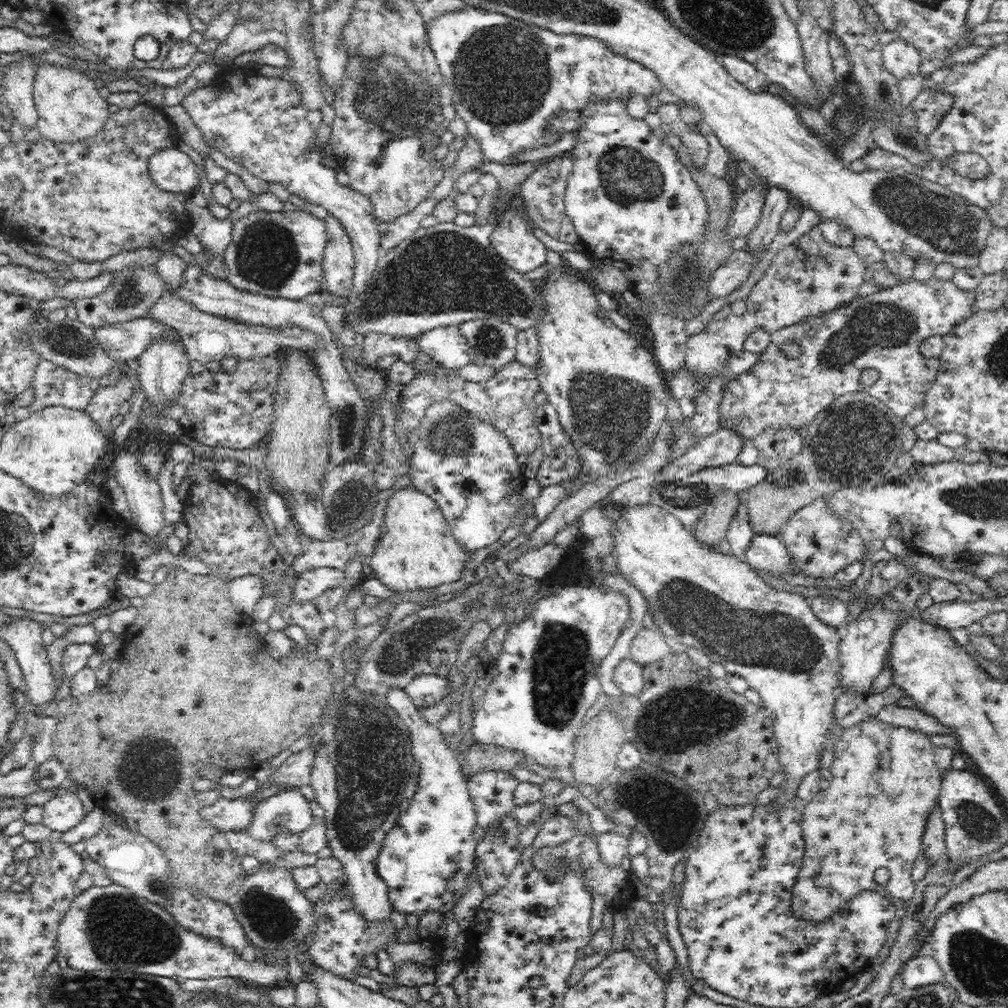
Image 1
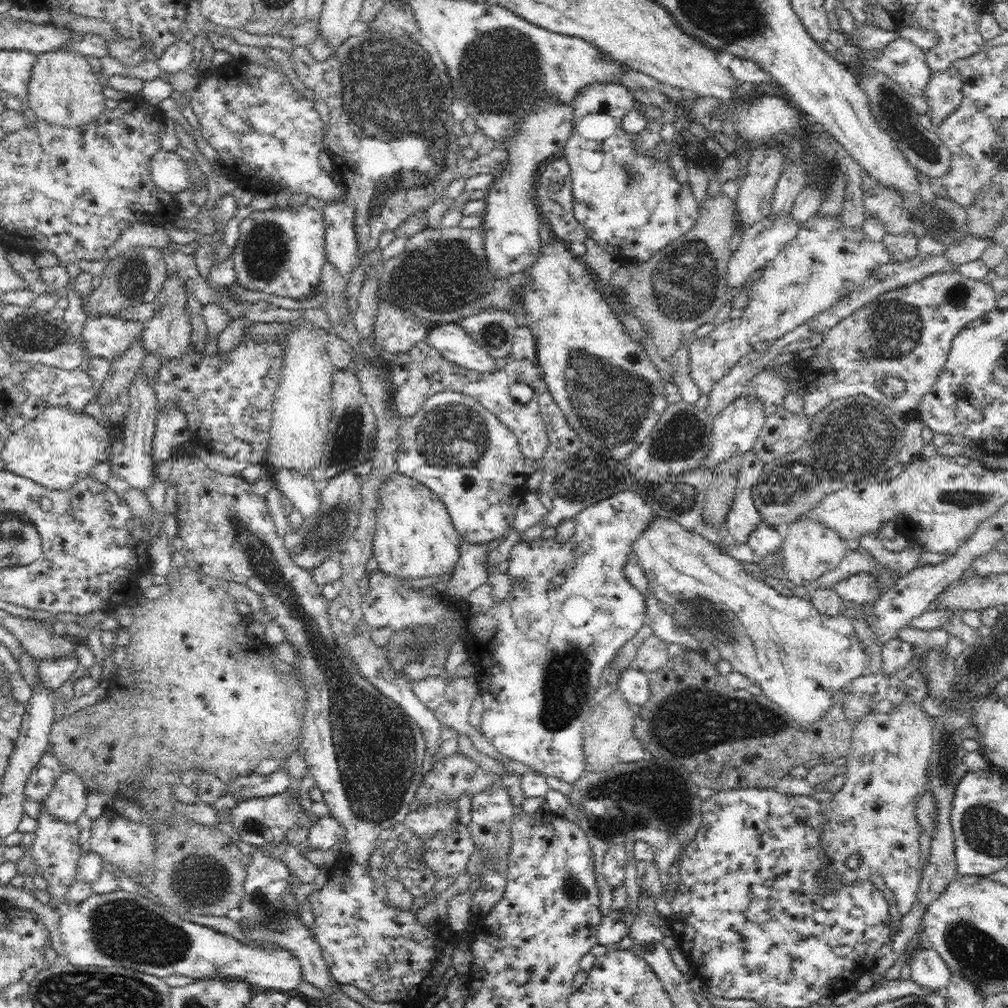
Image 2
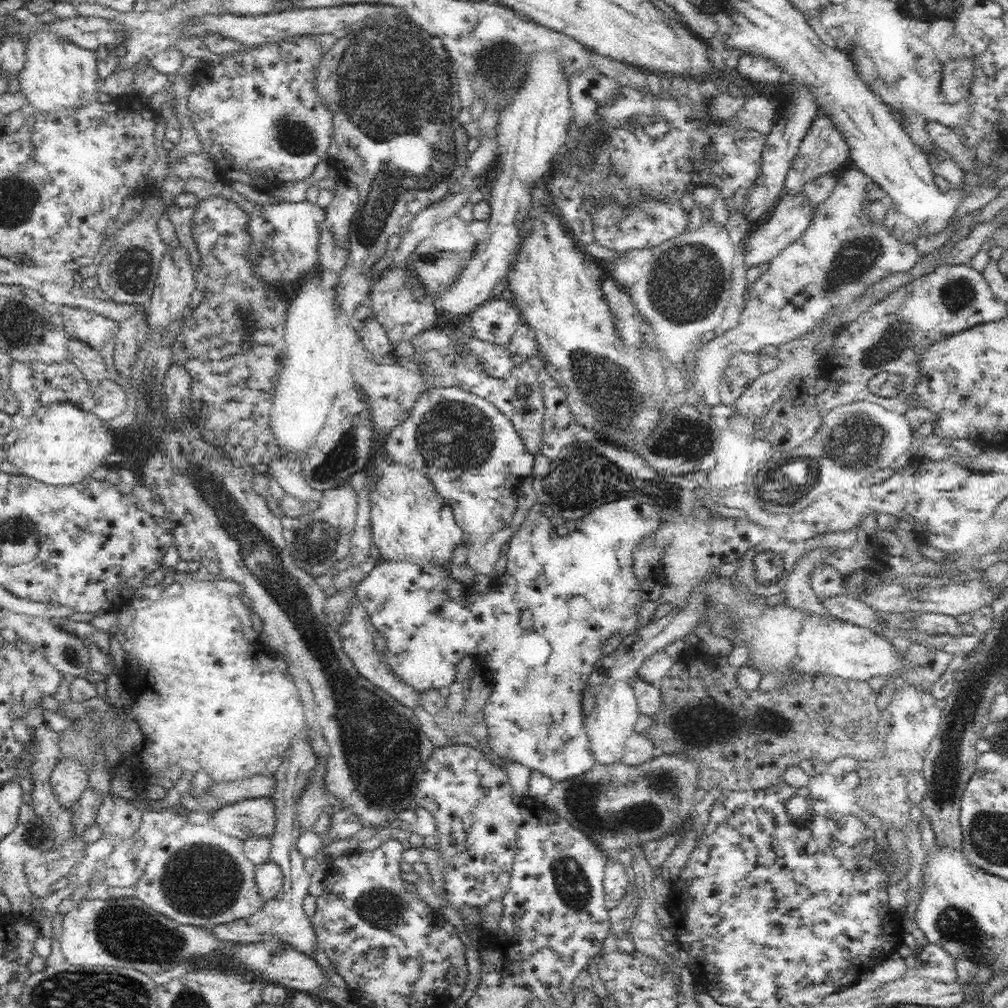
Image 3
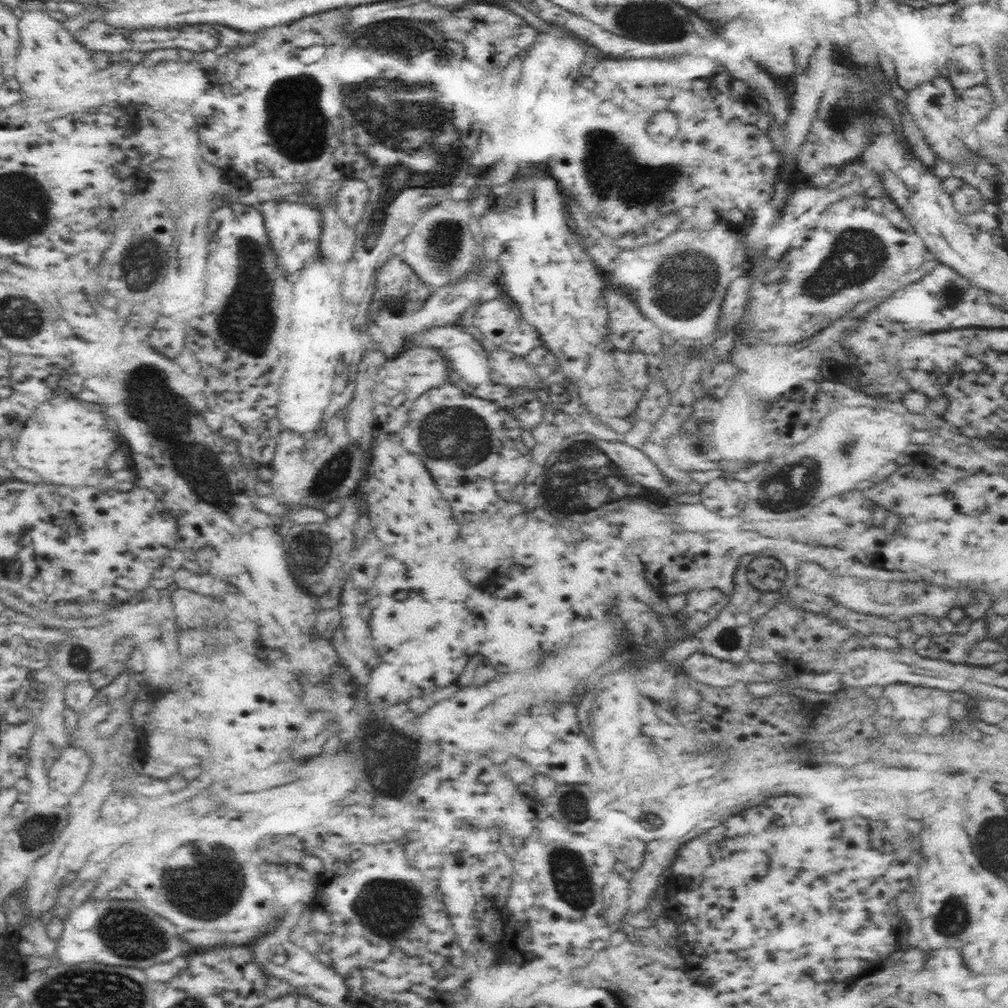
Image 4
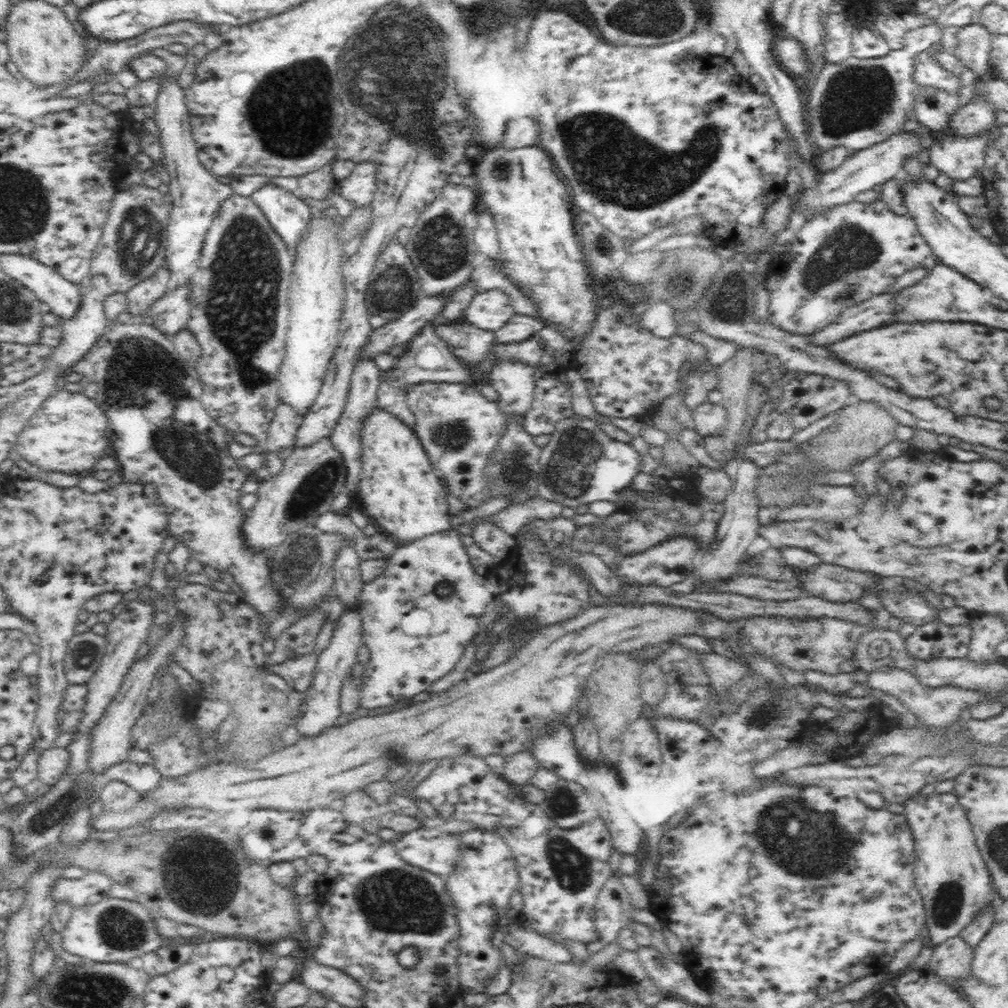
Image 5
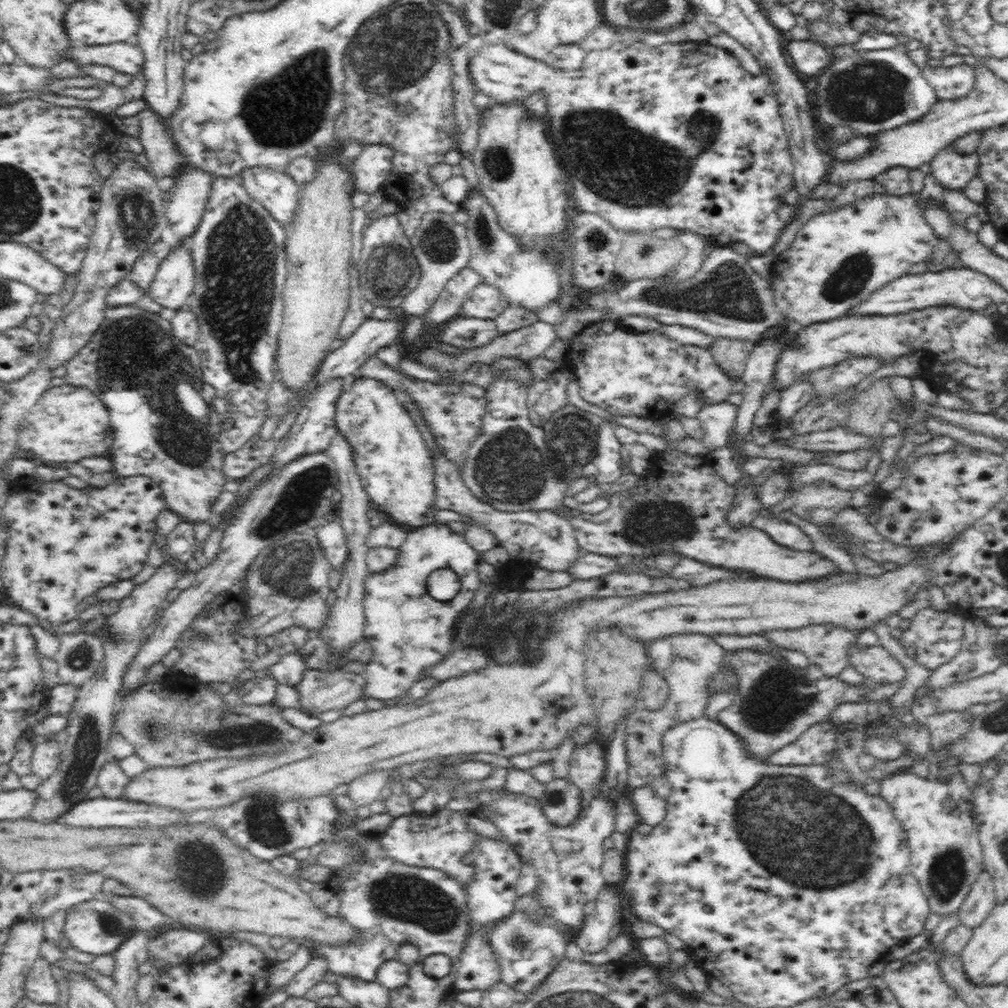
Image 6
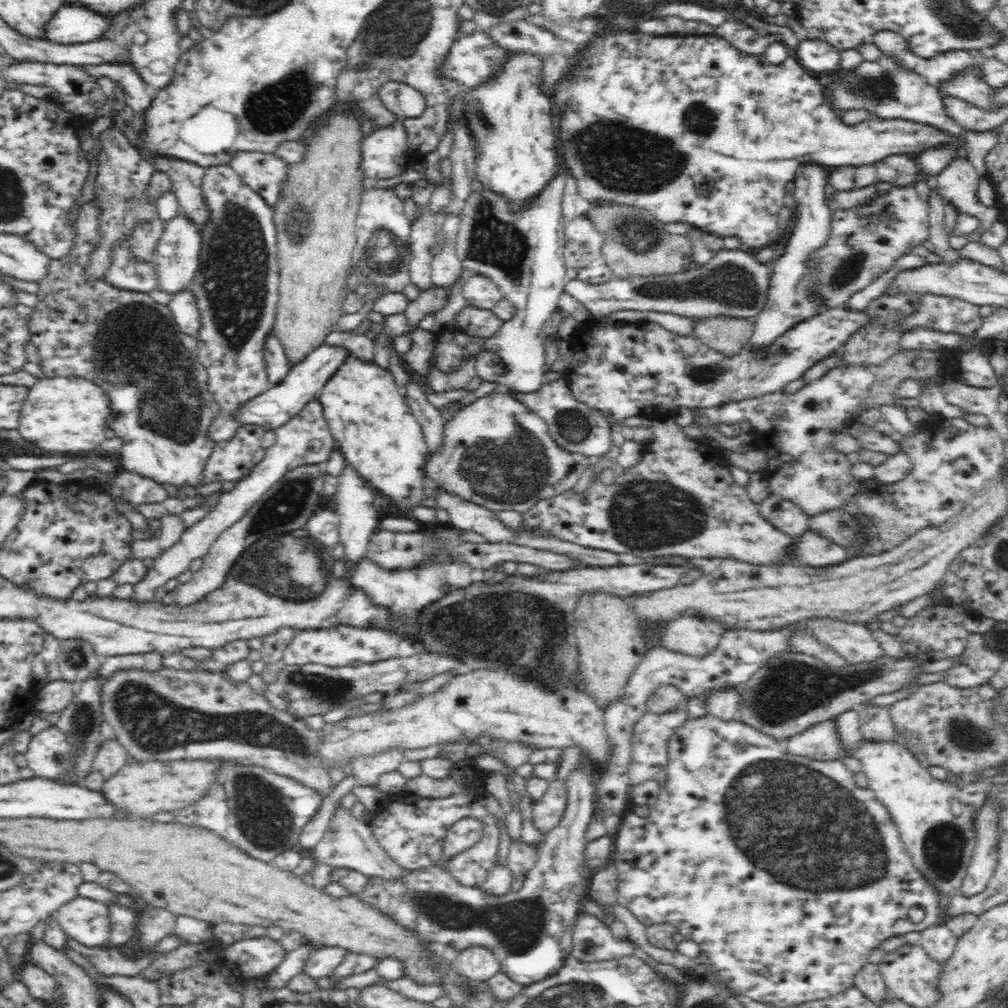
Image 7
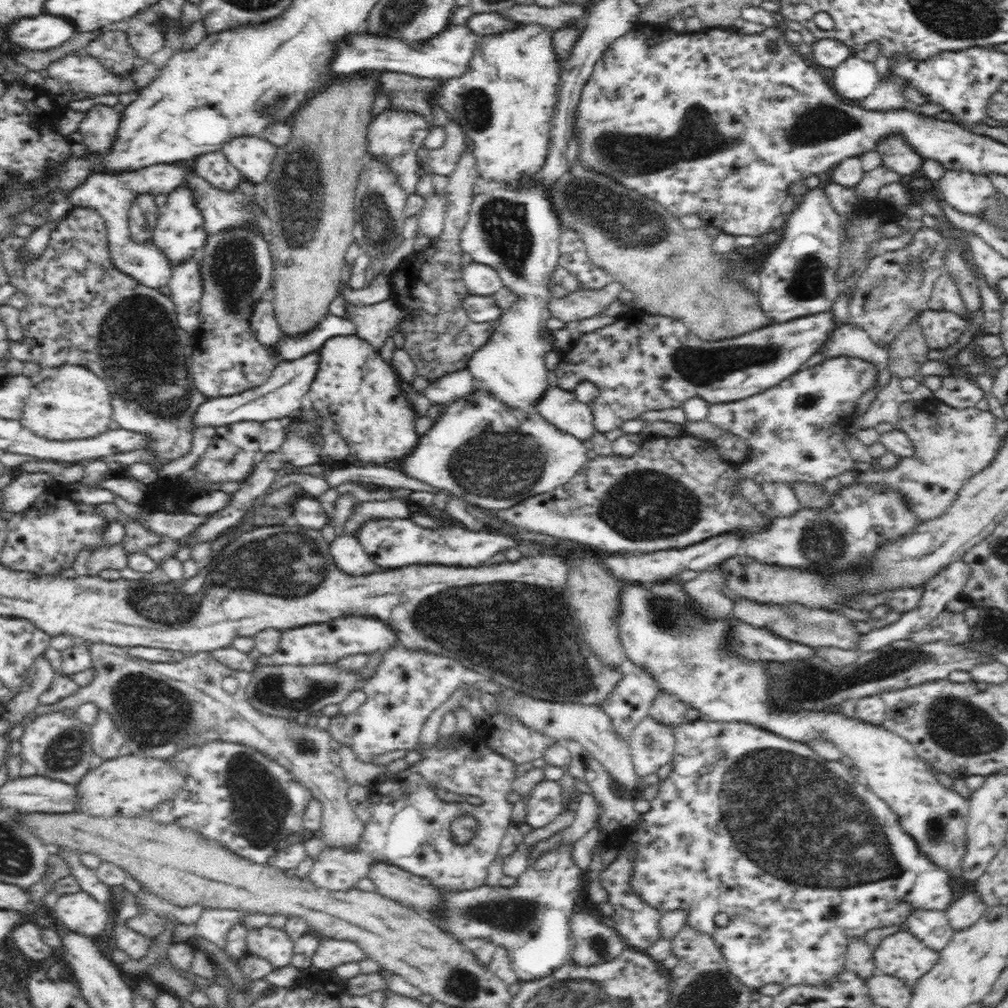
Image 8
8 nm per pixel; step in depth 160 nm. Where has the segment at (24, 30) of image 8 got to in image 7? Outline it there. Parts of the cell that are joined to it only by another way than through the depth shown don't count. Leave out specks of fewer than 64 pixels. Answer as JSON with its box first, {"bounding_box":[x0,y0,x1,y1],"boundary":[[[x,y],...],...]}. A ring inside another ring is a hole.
{"bounding_box":[44,4,112,43],"boundary":[[[64,4],[57,10],[54,20],[50,20],[44,29],[44,38],[55,43],[82,43],[102,39],[110,28],[112,18],[82,6],[82,4]]]}

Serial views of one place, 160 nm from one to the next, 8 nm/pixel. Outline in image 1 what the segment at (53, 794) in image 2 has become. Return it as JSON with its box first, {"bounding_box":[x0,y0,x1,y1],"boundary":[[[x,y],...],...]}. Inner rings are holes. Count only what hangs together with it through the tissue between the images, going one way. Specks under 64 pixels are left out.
{"bounding_box":[42,780,85,834],"boundary":[[[65,780],[59,786],[56,796],[43,804],[42,821],[53,832],[64,834],[85,817],[78,789],[73,781]]]}

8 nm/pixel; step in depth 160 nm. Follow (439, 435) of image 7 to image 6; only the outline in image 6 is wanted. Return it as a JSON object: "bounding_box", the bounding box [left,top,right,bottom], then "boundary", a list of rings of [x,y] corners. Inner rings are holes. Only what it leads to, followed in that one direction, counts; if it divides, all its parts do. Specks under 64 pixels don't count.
{"bounding_box":[434,452,581,572],"boundary":[[[441,452],[436,453],[434,463],[434,482],[436,486],[436,506],[442,510],[454,510],[472,518],[494,533],[498,544],[510,555],[510,562],[520,565],[548,569],[553,572],[567,572],[581,555],[581,550],[574,536],[571,522],[551,510],[521,510],[520,512],[504,512],[492,505],[482,502],[472,494],[459,475],[457,464],[450,462]]]}

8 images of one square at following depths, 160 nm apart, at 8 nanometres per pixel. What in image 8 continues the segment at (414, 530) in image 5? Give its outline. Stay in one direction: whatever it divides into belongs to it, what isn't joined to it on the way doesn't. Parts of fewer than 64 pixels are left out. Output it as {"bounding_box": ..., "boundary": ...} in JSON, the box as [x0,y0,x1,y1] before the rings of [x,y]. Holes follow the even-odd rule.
{"bounding_box":[308,336,420,468],"boundary":[[[335,336],[328,340],[318,350],[320,355],[320,368],[316,372],[314,382],[308,390],[308,400],[312,402],[312,409],[316,410],[325,423],[325,430],[336,434],[347,444],[348,454],[352,462],[359,464],[375,464],[386,466],[392,464],[394,468],[398,462],[402,462],[418,444],[420,435],[416,433],[416,420],[418,414],[409,400],[398,387],[398,375],[395,369],[385,363],[379,353],[364,339],[354,336]]]}

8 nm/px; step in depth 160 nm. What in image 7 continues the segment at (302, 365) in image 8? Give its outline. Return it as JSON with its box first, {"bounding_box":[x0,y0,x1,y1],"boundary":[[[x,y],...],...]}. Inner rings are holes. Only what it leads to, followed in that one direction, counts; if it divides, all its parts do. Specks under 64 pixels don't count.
{"bounding_box":[232,346,349,430],"boundary":[[[320,346],[314,353],[308,354],[302,362],[298,364],[290,365],[290,370],[286,374],[286,378],[283,378],[280,384],[271,386],[258,394],[256,398],[248,400],[244,406],[236,408],[232,412],[232,416],[236,421],[244,425],[258,425],[263,426],[265,430],[276,430],[280,426],[284,426],[291,418],[294,418],[306,404],[311,400],[316,399],[319,396],[324,384],[338,372],[338,368],[346,362],[348,358],[349,350],[340,346]]]}

